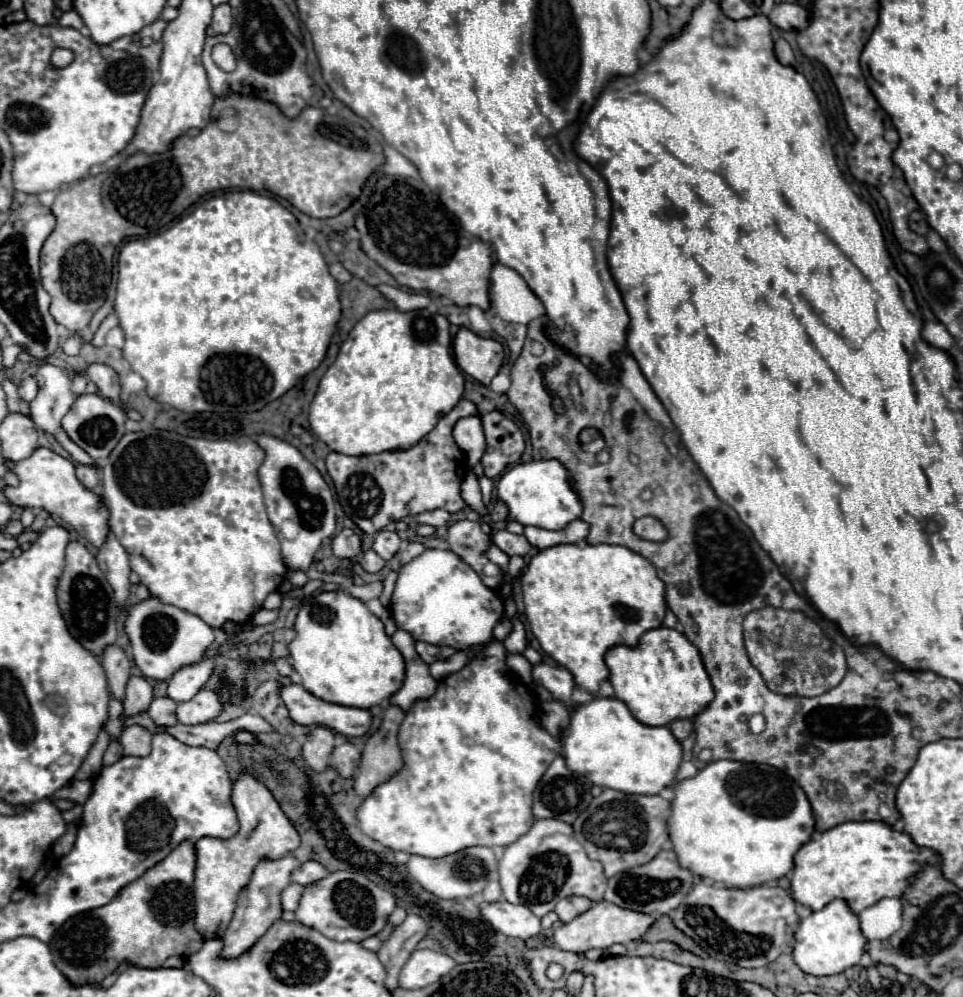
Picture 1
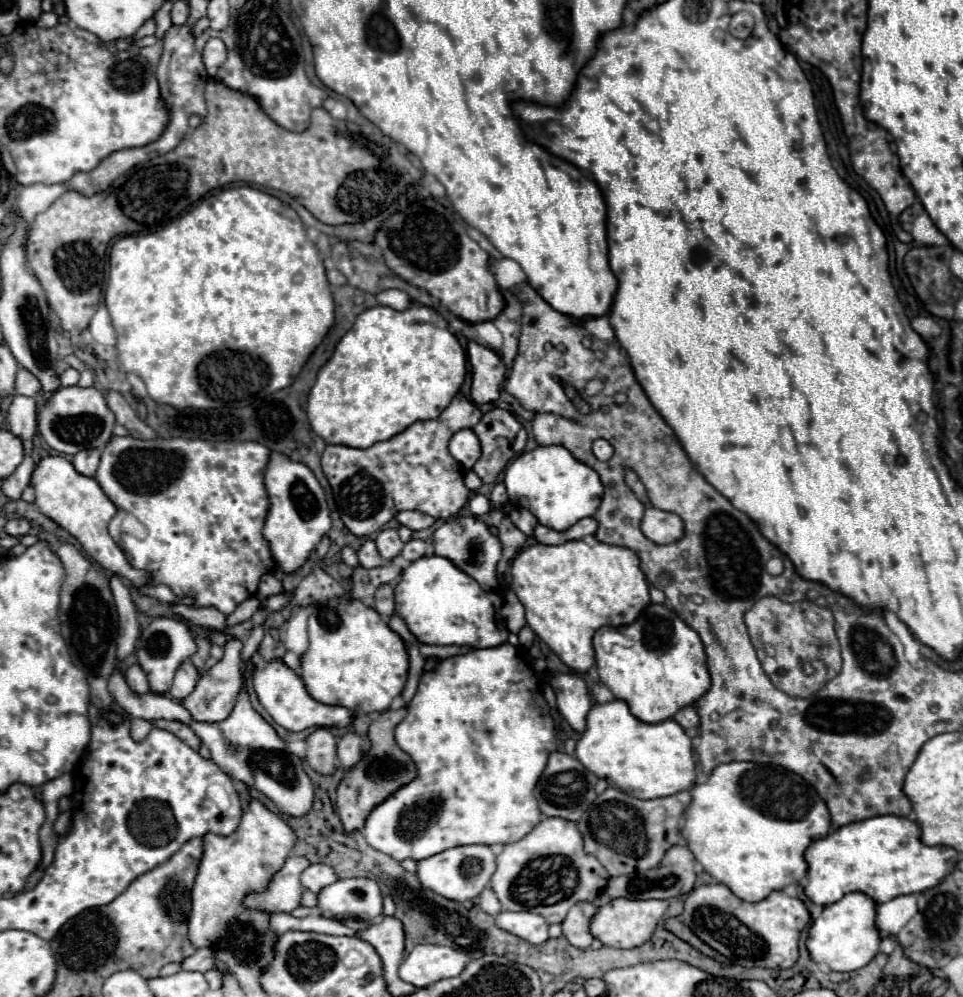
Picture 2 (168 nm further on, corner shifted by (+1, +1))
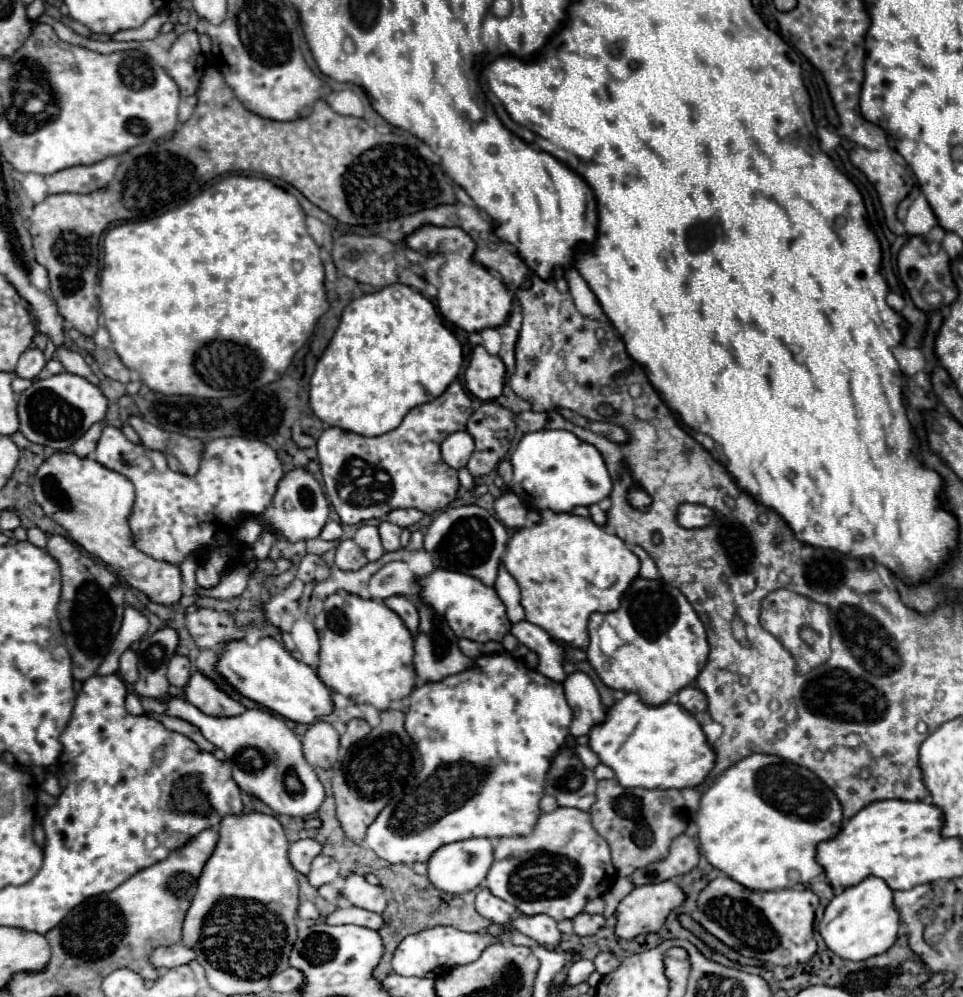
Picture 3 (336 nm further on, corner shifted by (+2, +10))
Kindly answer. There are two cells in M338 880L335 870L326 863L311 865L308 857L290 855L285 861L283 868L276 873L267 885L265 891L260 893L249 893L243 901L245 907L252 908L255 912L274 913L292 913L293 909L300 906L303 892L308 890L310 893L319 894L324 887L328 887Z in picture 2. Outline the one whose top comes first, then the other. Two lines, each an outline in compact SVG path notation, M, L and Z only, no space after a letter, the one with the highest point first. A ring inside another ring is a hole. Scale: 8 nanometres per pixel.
M290 855L283 868L276 873L267 885L265 891L249 893L243 901L245 907L252 908L255 912L292 913L293 909L300 906L305 888L300 878L305 869L309 868L308 857Z
M319 863L319 865L310 865L302 873L300 881L303 888L310 893L319 894L324 887L328 887L338 880L335 870L326 863Z

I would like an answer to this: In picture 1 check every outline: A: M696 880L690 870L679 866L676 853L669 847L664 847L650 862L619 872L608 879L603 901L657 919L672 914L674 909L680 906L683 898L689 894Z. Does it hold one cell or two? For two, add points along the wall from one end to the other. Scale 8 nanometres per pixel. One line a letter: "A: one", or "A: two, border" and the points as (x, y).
A: one

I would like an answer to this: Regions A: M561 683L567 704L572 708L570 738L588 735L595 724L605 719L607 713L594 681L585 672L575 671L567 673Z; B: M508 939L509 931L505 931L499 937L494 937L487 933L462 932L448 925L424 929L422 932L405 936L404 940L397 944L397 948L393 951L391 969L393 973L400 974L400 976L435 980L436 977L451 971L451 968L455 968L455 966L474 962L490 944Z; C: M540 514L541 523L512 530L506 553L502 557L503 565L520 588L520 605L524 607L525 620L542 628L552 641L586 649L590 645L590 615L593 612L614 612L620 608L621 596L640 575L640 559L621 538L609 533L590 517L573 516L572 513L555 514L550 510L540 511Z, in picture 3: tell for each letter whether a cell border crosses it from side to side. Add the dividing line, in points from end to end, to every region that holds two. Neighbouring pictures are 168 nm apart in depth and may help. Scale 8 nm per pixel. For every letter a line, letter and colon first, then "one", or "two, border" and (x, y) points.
A: one
B: one
C: one

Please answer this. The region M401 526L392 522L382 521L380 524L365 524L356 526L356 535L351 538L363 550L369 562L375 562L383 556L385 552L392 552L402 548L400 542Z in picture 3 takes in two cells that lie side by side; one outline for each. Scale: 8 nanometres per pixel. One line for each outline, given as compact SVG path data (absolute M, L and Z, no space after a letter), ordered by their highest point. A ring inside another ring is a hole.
M386 520L377 524L377 528L385 552L392 552L402 548L400 532L402 532L403 528L401 526L397 526L397 524L392 524L392 522Z
M365 524L356 526L356 535L352 534L351 538L363 550L369 562L375 562L385 553L382 547L379 530L376 525Z

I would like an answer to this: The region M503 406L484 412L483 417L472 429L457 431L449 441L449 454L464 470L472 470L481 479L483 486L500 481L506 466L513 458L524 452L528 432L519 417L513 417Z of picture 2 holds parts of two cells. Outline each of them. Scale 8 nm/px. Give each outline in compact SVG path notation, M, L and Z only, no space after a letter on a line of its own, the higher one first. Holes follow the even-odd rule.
M503 406L490 409L484 412L483 417L472 428L477 436L478 444L481 444L482 455L478 458L472 471L481 479L483 486L494 485L500 481L506 466L513 458L517 458L521 452L524 452L528 439L528 432L522 425L519 417L513 417L509 411L503 411Z
M472 429L457 431L449 441L449 454L464 470L472 470L473 465L482 455L481 444Z

